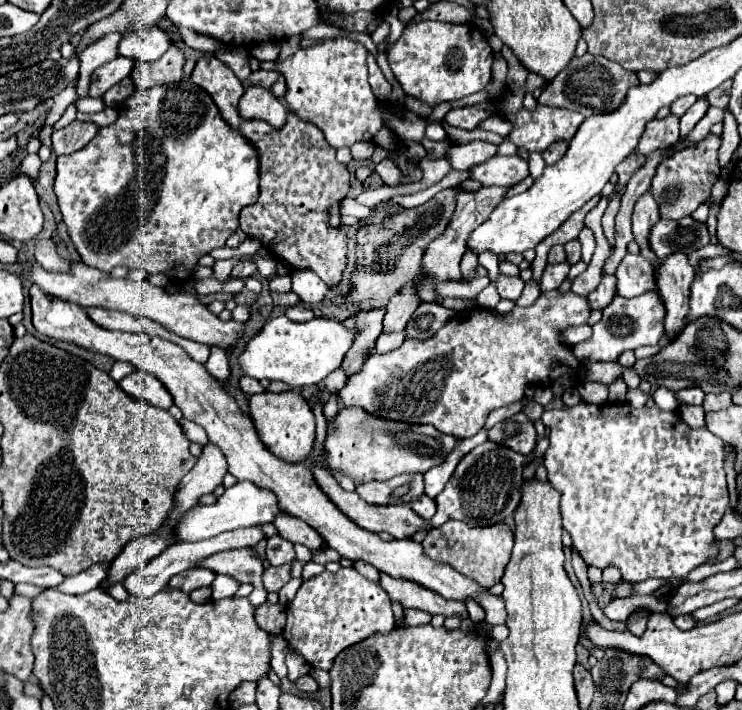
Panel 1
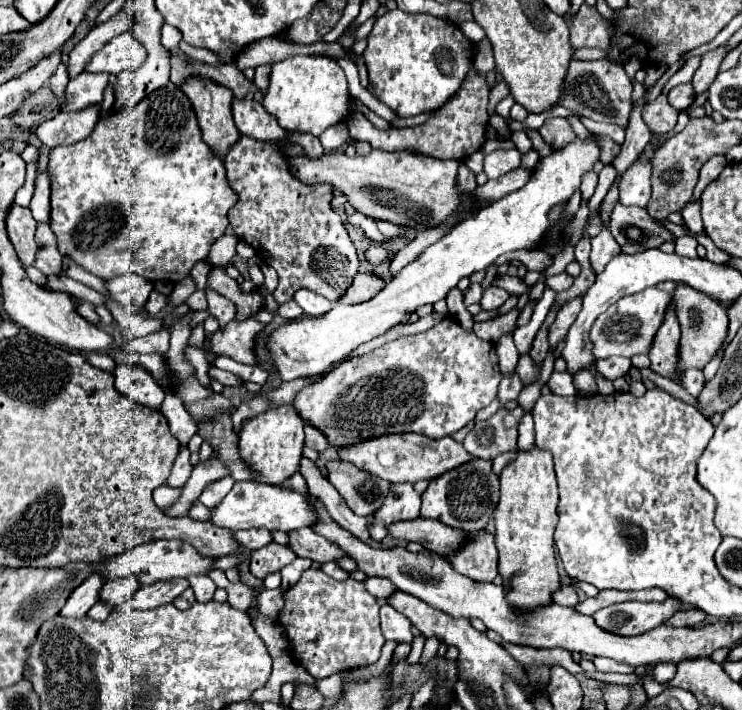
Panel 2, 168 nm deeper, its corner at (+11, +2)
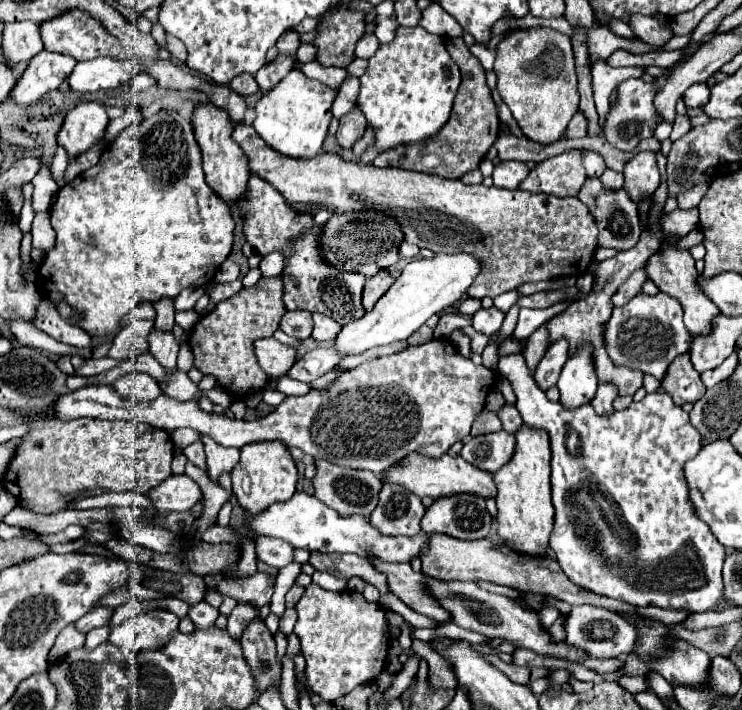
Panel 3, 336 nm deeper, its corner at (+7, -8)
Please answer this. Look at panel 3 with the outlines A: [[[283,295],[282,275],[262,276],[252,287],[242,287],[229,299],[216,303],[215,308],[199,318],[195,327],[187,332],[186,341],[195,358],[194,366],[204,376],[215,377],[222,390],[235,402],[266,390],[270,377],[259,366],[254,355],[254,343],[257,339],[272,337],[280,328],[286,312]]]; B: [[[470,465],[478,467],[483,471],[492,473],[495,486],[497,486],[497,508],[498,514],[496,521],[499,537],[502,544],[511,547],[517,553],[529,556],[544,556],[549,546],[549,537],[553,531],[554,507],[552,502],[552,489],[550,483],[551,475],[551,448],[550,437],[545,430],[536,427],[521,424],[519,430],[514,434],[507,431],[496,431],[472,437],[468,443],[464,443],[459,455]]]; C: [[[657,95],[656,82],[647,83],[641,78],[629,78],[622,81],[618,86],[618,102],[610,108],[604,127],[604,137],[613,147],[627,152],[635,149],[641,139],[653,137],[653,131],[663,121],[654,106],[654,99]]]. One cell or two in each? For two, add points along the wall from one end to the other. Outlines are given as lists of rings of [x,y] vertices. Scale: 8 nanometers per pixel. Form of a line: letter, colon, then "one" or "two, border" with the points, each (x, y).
A: one
B: two, border (514, 434), (515, 440), (512, 454), (507, 462), (492, 473)
C: one

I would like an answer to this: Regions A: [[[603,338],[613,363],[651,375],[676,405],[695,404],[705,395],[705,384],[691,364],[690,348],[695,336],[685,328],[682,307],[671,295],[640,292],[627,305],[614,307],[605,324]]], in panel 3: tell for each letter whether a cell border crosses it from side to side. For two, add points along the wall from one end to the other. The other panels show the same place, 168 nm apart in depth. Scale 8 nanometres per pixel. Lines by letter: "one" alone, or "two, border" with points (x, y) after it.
A: two, border (689, 354), (680, 354), (668, 366), (661, 382)

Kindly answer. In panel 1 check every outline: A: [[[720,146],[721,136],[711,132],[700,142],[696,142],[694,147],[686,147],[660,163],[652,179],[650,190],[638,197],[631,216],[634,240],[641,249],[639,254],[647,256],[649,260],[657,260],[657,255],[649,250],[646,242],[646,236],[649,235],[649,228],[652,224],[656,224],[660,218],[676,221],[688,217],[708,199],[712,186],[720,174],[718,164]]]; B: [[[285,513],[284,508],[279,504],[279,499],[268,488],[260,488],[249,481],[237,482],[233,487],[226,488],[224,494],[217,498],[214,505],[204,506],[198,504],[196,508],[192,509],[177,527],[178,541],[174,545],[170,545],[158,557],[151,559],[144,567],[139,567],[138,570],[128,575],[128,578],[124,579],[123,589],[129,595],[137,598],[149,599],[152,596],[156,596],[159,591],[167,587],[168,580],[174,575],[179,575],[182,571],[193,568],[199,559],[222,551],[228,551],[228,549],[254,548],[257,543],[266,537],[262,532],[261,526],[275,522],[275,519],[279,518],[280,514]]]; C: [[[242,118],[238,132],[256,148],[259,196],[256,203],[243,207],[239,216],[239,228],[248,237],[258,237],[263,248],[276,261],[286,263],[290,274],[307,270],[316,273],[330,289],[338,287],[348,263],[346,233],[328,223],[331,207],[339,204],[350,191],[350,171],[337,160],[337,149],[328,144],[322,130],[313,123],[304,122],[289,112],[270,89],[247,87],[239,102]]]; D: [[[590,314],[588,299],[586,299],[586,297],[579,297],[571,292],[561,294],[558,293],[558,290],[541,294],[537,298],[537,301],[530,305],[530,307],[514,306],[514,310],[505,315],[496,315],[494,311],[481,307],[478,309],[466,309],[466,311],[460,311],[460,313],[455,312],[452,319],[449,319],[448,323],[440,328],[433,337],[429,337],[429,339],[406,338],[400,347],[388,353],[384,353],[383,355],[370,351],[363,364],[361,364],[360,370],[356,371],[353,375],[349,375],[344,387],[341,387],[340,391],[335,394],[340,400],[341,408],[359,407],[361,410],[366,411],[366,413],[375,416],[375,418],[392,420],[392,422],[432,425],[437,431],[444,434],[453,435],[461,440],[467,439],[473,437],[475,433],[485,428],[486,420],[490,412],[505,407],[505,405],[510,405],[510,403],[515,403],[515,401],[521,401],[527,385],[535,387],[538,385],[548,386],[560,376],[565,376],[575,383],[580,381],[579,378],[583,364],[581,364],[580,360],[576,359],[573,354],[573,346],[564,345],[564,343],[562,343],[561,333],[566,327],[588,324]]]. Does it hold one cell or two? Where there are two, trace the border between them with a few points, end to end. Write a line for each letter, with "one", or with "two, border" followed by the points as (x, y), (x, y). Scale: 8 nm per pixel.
A: two, border (649, 190), (658, 204), (658, 212), (661, 217)
B: two, border (260, 527), (240, 527), (224, 531), (209, 538), (178, 541)
C: two, border (288, 111), (286, 122), (280, 129), (256, 118), (242, 120)
D: one

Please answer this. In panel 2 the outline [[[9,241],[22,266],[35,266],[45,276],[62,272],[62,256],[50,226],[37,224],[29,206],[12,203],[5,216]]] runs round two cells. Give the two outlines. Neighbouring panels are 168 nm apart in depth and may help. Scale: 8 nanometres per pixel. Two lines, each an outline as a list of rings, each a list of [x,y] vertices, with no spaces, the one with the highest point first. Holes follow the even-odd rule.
[[[12,203],[5,216],[5,227],[9,241],[13,244],[22,266],[33,266],[37,249],[37,242],[35,242],[37,226],[29,206],[22,207]]]
[[[38,224],[35,242],[37,242],[37,249],[33,266],[44,273],[45,276],[61,273],[62,256],[60,256],[55,233],[53,233],[50,226]]]

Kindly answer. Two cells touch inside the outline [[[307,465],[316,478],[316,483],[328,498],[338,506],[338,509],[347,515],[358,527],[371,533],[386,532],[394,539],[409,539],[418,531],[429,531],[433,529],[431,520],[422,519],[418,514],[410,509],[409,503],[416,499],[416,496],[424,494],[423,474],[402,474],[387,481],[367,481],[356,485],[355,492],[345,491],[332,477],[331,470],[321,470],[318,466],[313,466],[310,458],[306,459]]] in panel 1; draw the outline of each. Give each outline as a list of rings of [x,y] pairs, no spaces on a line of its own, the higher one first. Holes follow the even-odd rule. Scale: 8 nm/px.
[[[310,458],[306,459],[304,465],[307,465],[310,470],[312,470],[312,474],[316,478],[316,483],[328,498],[332,500],[332,503],[335,503],[338,506],[338,509],[347,515],[350,520],[352,520],[358,527],[364,529],[365,531],[371,531],[371,533],[380,533],[386,532],[389,533],[394,539],[409,539],[412,538],[414,533],[418,533],[418,531],[429,531],[433,529],[433,524],[431,524],[431,520],[422,519],[418,516],[418,514],[414,513],[412,509],[410,509],[409,504],[399,504],[397,506],[373,506],[369,503],[366,503],[361,499],[356,492],[345,491],[340,485],[337,483],[336,479],[332,477],[331,470],[321,470],[318,466],[313,466],[312,460]]]
[[[402,474],[387,481],[367,481],[356,485],[355,492],[373,506],[409,504],[424,494],[423,474]]]

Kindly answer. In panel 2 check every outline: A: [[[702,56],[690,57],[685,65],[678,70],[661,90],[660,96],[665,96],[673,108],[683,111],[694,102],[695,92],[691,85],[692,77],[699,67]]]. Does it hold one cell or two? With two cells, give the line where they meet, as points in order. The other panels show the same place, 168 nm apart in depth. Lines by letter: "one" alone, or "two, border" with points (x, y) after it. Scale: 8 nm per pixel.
A: two, border (689, 83), (677, 84), (666, 96)

